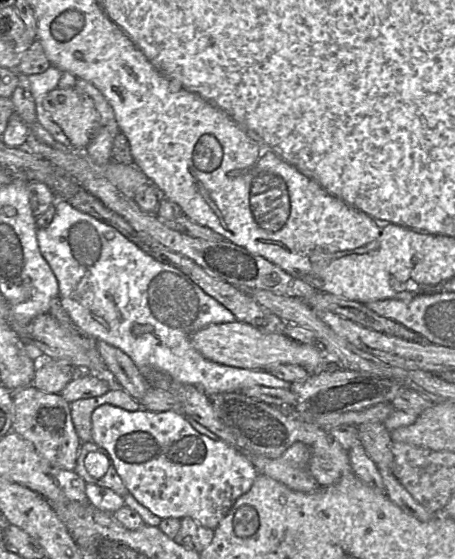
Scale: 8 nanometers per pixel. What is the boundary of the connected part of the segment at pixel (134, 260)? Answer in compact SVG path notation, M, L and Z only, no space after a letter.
M56 198L54 202L56 207L55 215L48 226L37 230L37 240L41 254L51 267L59 286L58 301L67 312L73 323L88 337L95 340L101 340L109 345L118 348L125 353L137 366L139 371L143 374L147 370L153 369L168 375L172 380L185 385L193 385L202 390L207 396L226 392L239 392L243 388L252 386L264 386L270 388L289 388L290 383L279 379L265 370L253 370L237 368L227 365L221 365L204 358L192 345L191 336L195 332L203 329L210 324L221 324L234 322L235 316L223 305L221 305L214 298L206 294L189 276L179 269L154 259L150 255L142 251L133 242L123 236L118 230L110 225L107 225L100 220L83 213L72 207L66 200Z

